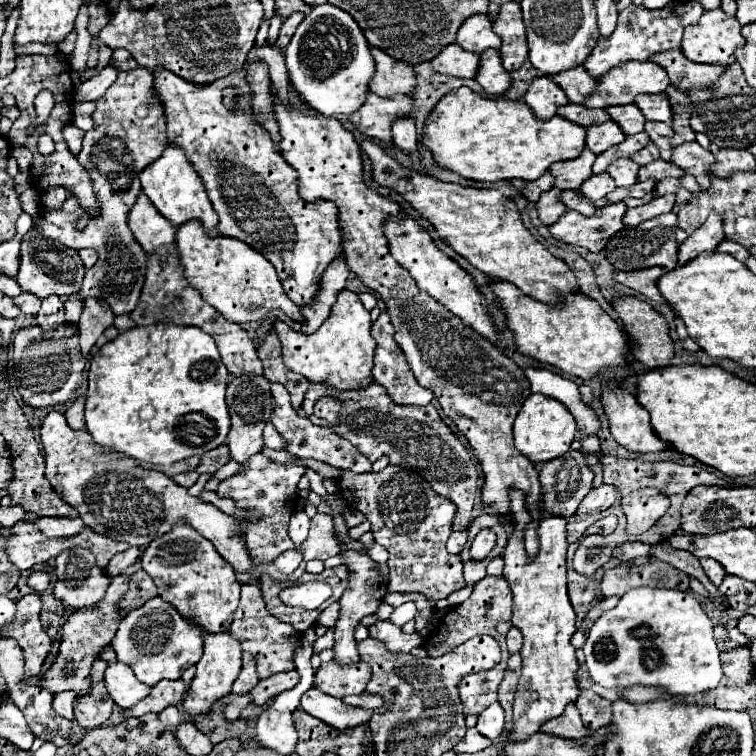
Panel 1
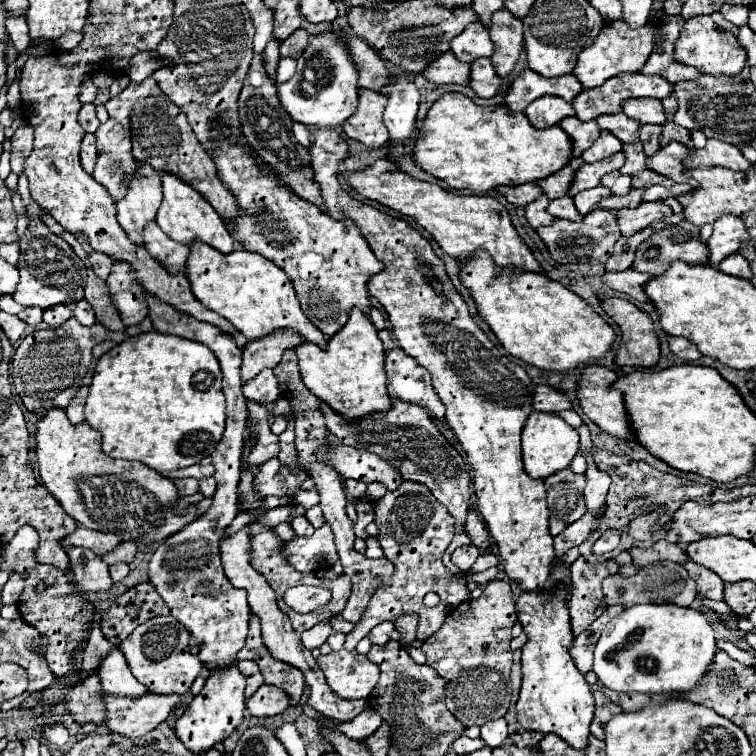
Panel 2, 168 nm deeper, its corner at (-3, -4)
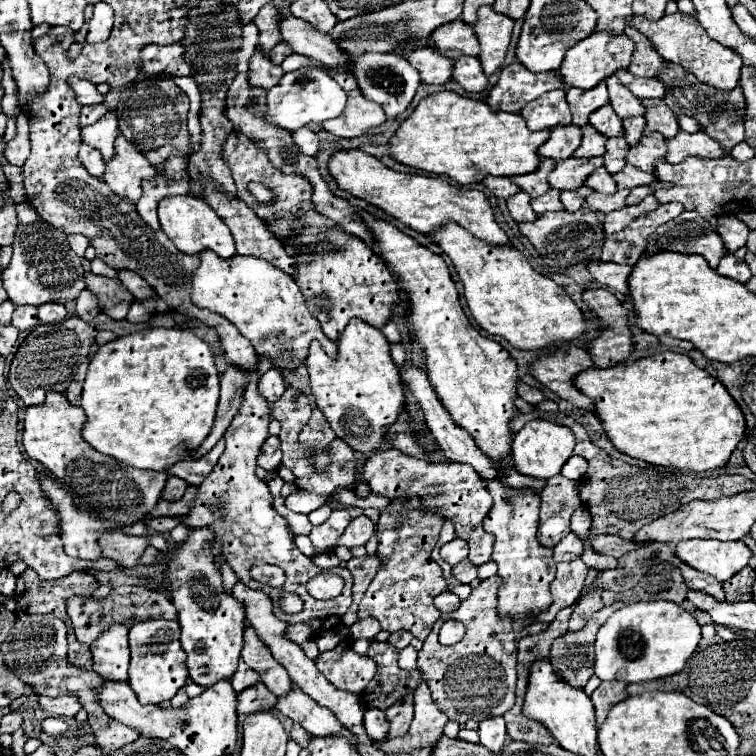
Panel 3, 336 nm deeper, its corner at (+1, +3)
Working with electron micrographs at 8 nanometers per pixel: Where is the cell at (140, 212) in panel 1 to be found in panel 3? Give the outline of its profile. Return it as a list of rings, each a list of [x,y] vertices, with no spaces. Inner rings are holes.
[[[123,136],[115,140],[115,150],[117,154],[107,164],[103,182],[119,198],[137,204],[143,194],[141,182],[155,180],[157,172],[153,172],[153,166],[145,160],[145,156],[141,156],[141,152],[137,152],[137,148],[133,148],[133,144],[129,144],[129,140],[125,140]]]

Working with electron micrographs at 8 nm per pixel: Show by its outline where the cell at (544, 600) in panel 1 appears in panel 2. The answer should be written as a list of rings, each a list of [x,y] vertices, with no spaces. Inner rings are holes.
[[[559,589],[557,593],[521,593],[517,599],[517,611],[519,611],[519,621],[523,625],[523,631],[527,633],[529,641],[523,645],[523,685],[517,701],[517,719],[519,723],[529,729],[529,731],[539,731],[539,733],[555,733],[563,741],[569,743],[573,749],[585,749],[589,741],[589,725],[593,721],[593,691],[587,685],[585,677],[577,671],[573,659],[569,657],[569,645],[573,641],[571,633],[571,621],[569,621],[569,611],[567,603],[563,601],[563,591]]]

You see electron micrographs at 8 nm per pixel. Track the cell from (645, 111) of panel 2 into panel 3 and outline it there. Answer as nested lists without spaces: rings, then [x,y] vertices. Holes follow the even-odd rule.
[[[615,76],[607,78],[607,88],[611,88],[609,90],[609,102],[615,108],[619,118],[625,120],[625,118],[631,118],[631,116],[643,116],[645,114],[643,102],[637,96],[633,96],[623,84],[619,84],[615,80]]]

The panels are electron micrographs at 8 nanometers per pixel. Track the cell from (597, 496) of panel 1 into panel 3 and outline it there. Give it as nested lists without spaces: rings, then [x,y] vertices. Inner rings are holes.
[[[569,532],[559,544],[555,544],[553,558],[555,558],[555,562],[565,562],[565,560],[573,560],[573,558],[581,556],[581,552],[583,552],[583,544],[581,544],[579,536],[575,532]]]

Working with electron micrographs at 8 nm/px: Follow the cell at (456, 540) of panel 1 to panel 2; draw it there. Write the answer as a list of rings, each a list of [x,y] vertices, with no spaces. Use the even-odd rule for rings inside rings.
[[[463,545],[463,547],[457,547],[457,549],[453,551],[451,561],[453,561],[453,565],[457,565],[461,571],[469,571],[477,557],[479,557],[477,547],[473,547],[473,545]]]

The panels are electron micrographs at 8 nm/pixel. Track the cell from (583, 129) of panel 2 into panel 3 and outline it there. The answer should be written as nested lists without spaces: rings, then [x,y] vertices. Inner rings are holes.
[[[575,124],[557,126],[551,130],[551,138],[539,148],[539,156],[553,158],[553,160],[571,158],[579,148],[581,140],[583,140],[581,126],[575,126]]]

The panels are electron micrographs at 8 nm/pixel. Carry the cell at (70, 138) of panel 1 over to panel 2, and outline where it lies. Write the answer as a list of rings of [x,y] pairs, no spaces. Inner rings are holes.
[[[87,133],[83,143],[81,143],[81,165],[83,169],[91,175],[93,173],[93,167],[95,167],[95,161],[97,161],[97,149],[95,149],[95,135]]]

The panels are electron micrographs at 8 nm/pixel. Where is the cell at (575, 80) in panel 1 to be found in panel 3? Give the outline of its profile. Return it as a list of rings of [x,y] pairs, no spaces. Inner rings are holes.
[[[513,62],[501,70],[499,82],[493,86],[487,104],[493,110],[519,112],[527,102],[535,100],[543,92],[565,86],[567,86],[565,80],[553,70],[535,74],[527,70],[521,62]]]

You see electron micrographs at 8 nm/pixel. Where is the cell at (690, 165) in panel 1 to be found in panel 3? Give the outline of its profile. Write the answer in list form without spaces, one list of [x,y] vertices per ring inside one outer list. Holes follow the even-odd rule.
[[[651,134],[643,136],[641,144],[629,150],[627,162],[645,172],[655,172],[655,162],[665,158],[665,154],[667,154],[667,140],[661,134]]]

